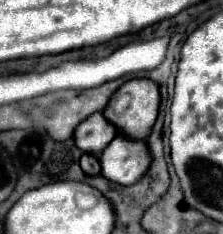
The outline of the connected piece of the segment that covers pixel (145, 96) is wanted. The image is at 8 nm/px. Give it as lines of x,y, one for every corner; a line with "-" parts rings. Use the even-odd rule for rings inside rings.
133,78
125,82
117,94
129,94
131,102
125,112
121,114
107,114
107,118
117,126
117,130
123,130
135,140
145,140
151,132
151,126
155,124
157,110
159,110
159,86
149,78

